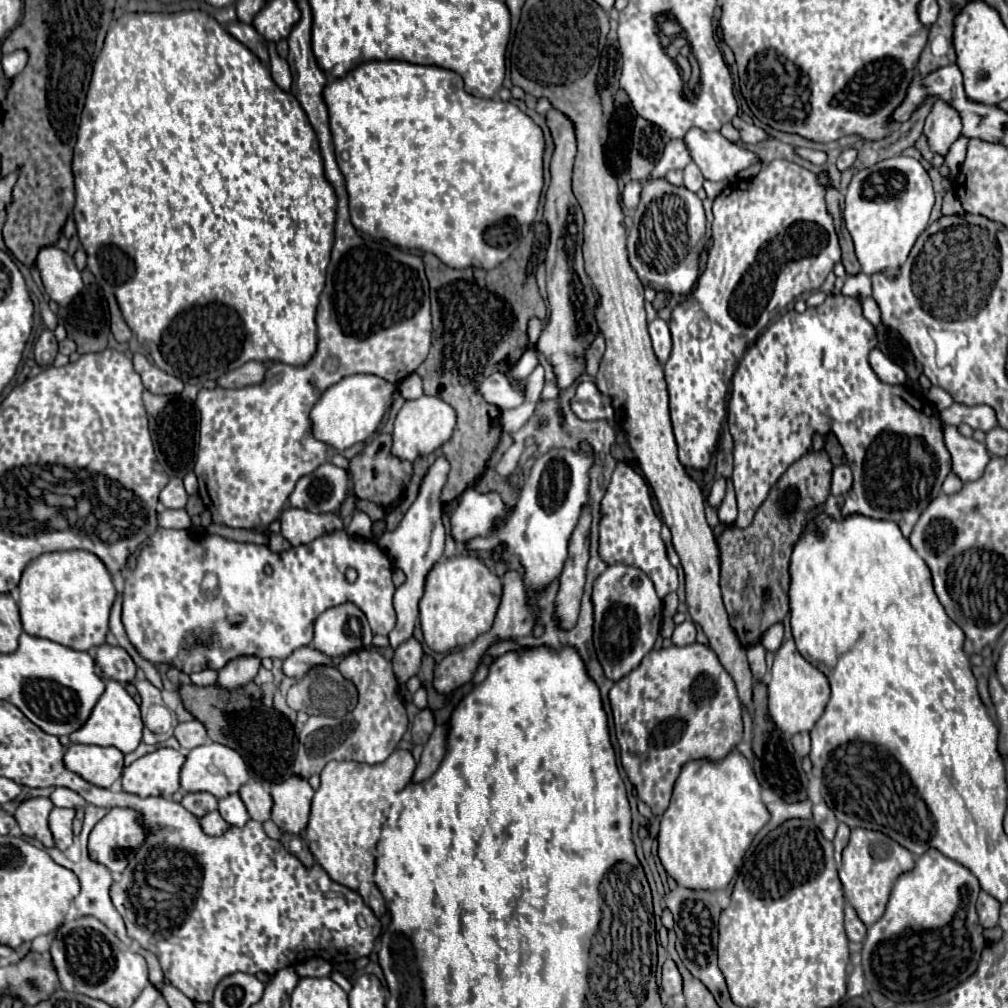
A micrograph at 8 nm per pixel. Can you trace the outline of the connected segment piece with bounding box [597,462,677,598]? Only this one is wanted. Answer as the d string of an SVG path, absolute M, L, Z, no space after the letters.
M617 462L611 482L601 500L599 520L599 558L607 564L629 564L641 568L655 584L661 598L677 590L677 570L671 566L661 540L661 520L653 510L647 482L625 462Z

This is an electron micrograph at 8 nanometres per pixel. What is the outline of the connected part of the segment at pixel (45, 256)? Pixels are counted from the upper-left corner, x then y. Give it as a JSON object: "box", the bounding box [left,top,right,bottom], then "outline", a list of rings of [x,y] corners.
{"box":[35,246,83,306],"outline":[[[43,246],[35,260],[43,286],[51,300],[59,306],[67,306],[83,288],[81,272],[77,270],[73,258],[57,246]]]}

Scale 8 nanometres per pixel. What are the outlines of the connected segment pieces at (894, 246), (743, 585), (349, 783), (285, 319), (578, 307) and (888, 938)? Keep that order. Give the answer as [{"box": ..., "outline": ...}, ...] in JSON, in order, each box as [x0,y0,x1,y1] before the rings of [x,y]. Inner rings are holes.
[{"box":[845,156,933,276],"outline":[[[895,156],[859,170],[847,188],[845,224],[855,242],[861,272],[871,276],[889,270],[887,274],[895,274],[907,260],[919,234],[927,228],[933,202],[931,178],[915,158]]]},{"box":[715,452,833,648],"outline":[[[809,452],[787,468],[779,482],[771,488],[769,498],[761,504],[755,514],[755,520],[747,528],[725,528],[715,540],[721,560],[721,592],[723,602],[729,612],[729,622],[743,644],[743,648],[755,646],[761,642],[765,630],[775,622],[783,620],[789,614],[789,566],[791,552],[801,540],[809,524],[809,514],[823,506],[831,496],[831,470],[833,464],[823,452]],[[765,542],[771,542],[773,548],[765,550]],[[763,588],[773,588],[773,602],[763,604]]]},{"box":[305,750,417,918],"outline":[[[395,750],[385,762],[375,766],[329,762],[321,772],[321,786],[313,796],[311,818],[305,830],[311,854],[335,882],[359,892],[377,918],[387,910],[383,894],[373,880],[377,840],[395,796],[411,784],[415,768],[417,764],[409,750]]]},{"box":[73,12,337,388],"outline":[[[207,12],[123,14],[109,28],[87,90],[73,152],[73,175],[73,218],[81,246],[87,252],[87,268],[101,284],[113,288],[127,326],[163,372],[183,380],[185,384],[211,388],[223,374],[241,368],[251,360],[303,366],[315,356],[319,342],[315,312],[333,248],[337,194],[325,178],[317,134],[311,128],[299,100],[293,94],[283,92],[273,82],[269,68],[263,66],[249,48],[239,44],[239,40],[235,40]]]},{"box":[537,108,597,388],"outline":[[[555,108],[547,112],[547,126],[555,142],[555,150],[549,164],[551,182],[545,194],[545,208],[543,208],[543,220],[549,228],[549,248],[547,248],[545,268],[547,268],[547,294],[549,294],[551,316],[549,316],[549,324],[541,332],[537,348],[555,366],[555,376],[559,380],[559,386],[567,388],[569,384],[573,384],[575,374],[583,374],[583,366],[581,362],[573,360],[573,354],[581,354],[587,342],[595,338],[597,322],[593,318],[595,314],[593,282],[583,270],[583,256],[581,256],[583,212],[571,192],[571,170],[573,170],[573,158],[577,150],[575,134],[567,116],[563,116]]]},{"box":[861,848,985,1004],"outline":[[[929,848],[923,856],[919,856],[915,868],[907,874],[901,874],[895,882],[883,918],[867,930],[867,938],[861,950],[867,984],[899,1004],[933,1000],[935,996],[949,992],[955,988],[955,984],[961,984],[967,976],[971,976],[985,946],[983,926],[979,924],[975,912],[979,890],[981,888],[977,878],[963,864],[939,854],[935,848]]]}]

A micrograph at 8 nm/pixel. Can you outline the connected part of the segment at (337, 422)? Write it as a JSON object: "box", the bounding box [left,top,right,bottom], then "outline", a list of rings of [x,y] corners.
{"box":[311,374,399,450],"outline":[[[373,374],[345,376],[341,382],[327,388],[325,394],[315,404],[315,408],[311,410],[313,432],[315,436],[319,436],[319,440],[327,442],[337,450],[345,450],[345,448],[351,448],[353,444],[365,442],[369,436],[377,432],[385,412],[393,406],[393,400],[397,394],[399,394],[397,384],[385,378],[379,378]]]}

